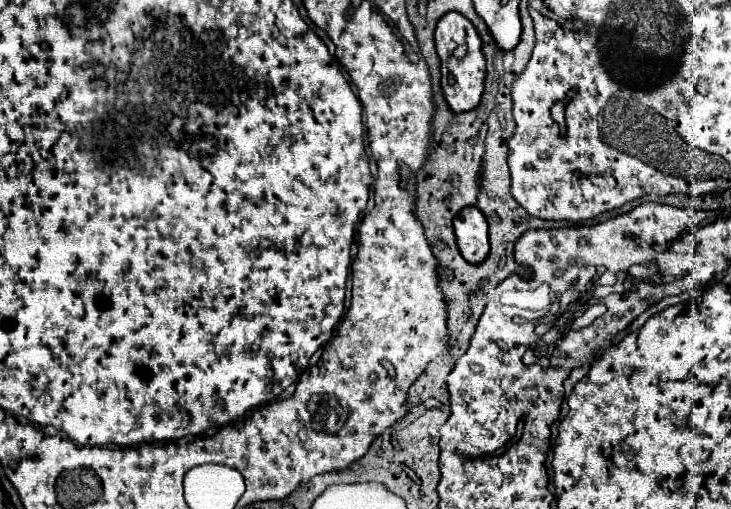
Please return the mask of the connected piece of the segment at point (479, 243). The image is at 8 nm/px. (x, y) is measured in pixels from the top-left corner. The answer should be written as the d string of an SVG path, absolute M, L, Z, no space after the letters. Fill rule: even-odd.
M476 206L462 208L454 218L454 232L460 254L470 264L480 264L488 256L488 222Z

